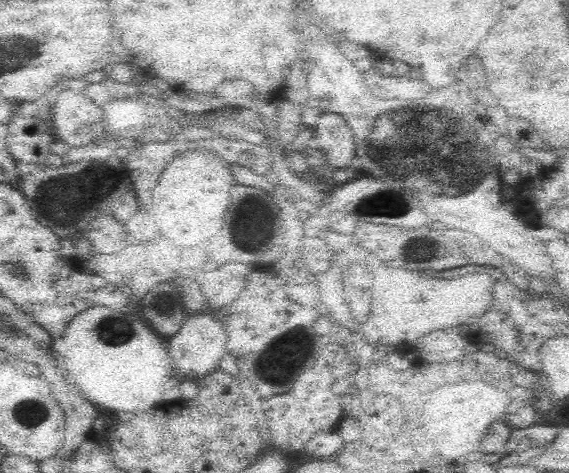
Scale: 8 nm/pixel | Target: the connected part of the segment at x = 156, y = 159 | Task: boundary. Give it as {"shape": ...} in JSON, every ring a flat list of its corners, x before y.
{"shape":[[174,141,151,142,128,153,122,162,137,196,139,210,148,211,155,185,165,165,175,157,181,145]]}

